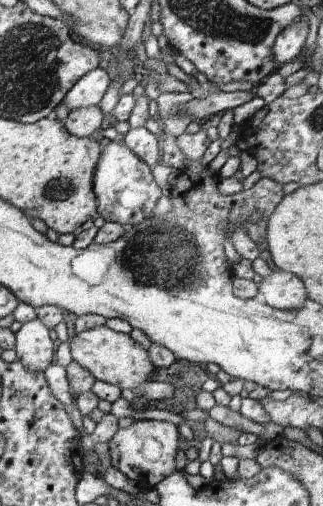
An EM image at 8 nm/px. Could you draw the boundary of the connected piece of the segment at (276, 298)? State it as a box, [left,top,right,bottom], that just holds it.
[256,270,307,310]

